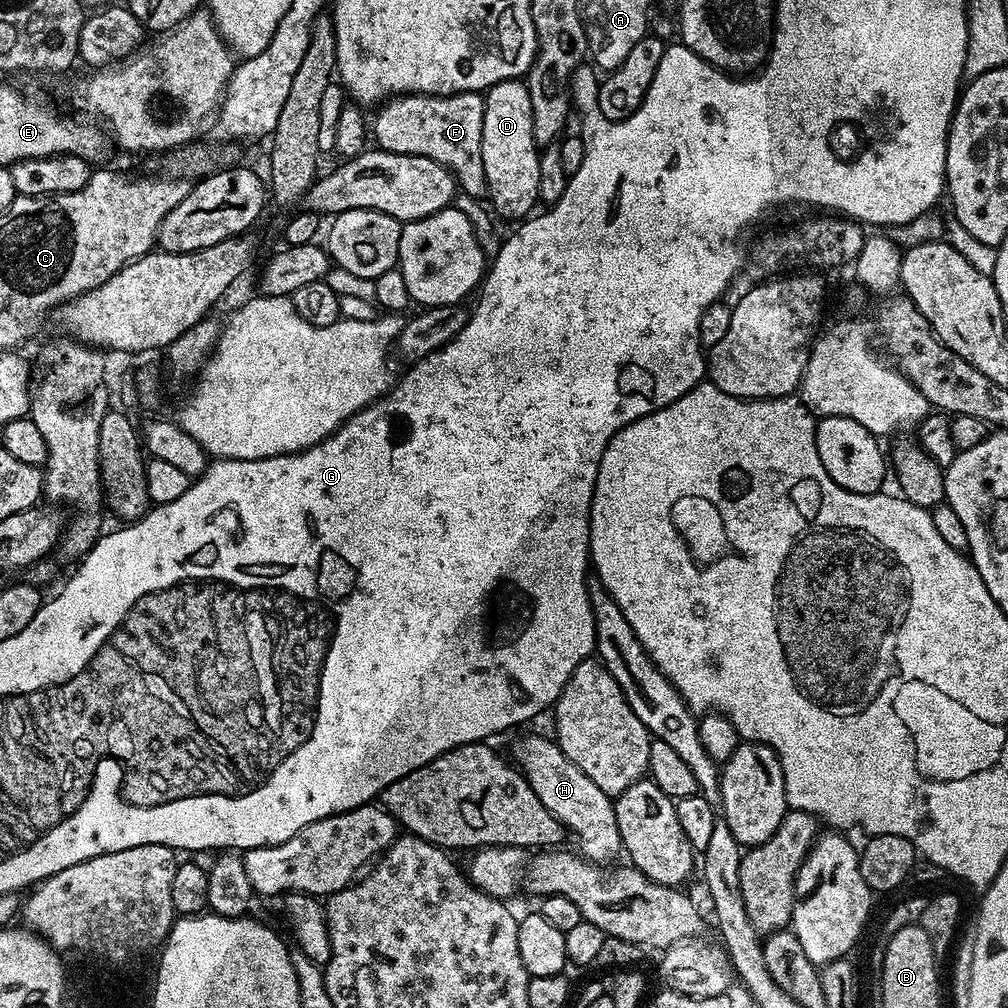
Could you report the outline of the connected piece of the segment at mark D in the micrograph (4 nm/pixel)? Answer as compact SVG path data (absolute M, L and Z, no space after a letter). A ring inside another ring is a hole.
M523 79L503 80L483 93L484 113L482 114L482 170L487 199L492 199L491 211L497 216L505 216L511 222L520 222L537 207L538 162L540 152L534 138L534 116L530 110L530 94Z

